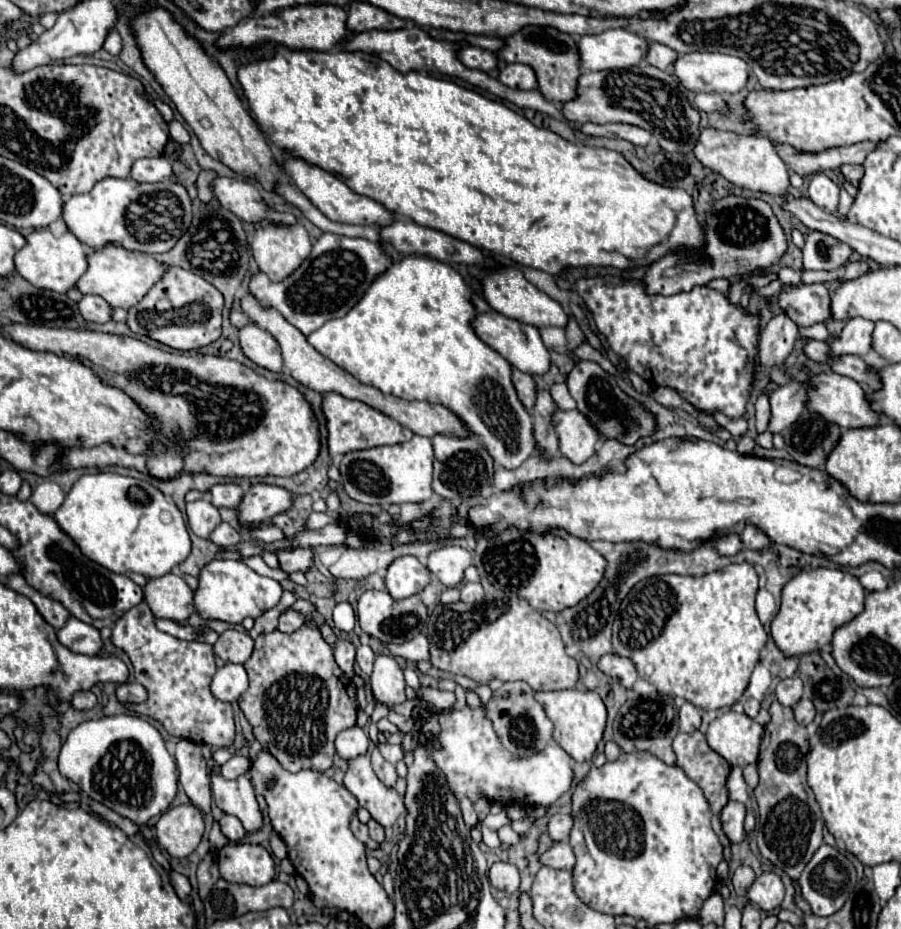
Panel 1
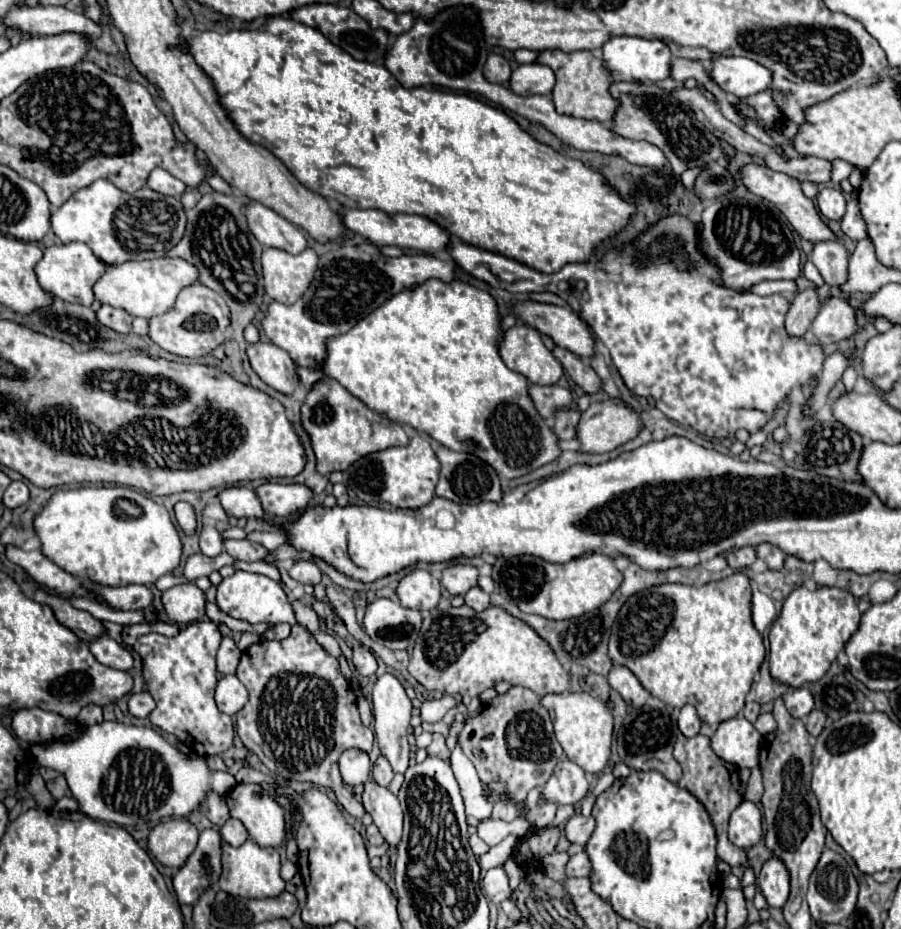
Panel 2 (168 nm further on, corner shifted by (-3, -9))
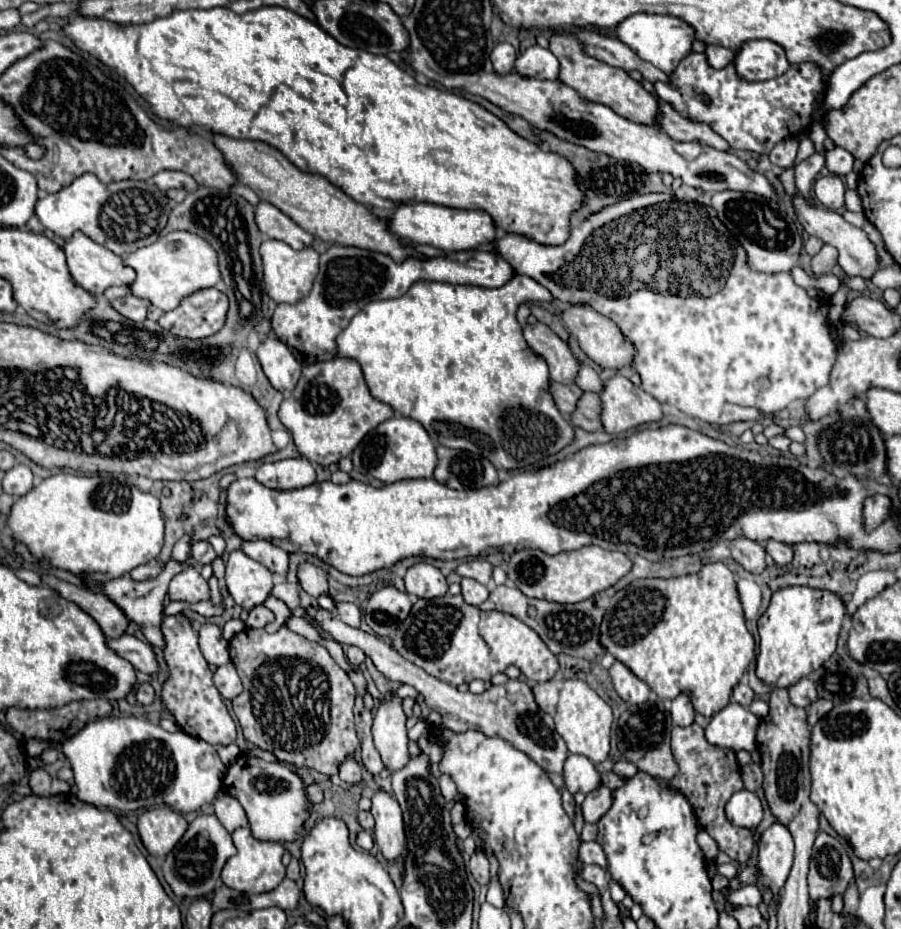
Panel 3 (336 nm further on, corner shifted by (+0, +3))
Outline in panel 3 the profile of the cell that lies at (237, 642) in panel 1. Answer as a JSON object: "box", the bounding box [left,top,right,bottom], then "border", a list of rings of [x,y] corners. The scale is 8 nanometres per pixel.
{"box":[199,624,229,664],"border":[[[203,624],[199,628],[199,648],[209,664],[229,664],[229,642],[221,636],[221,628],[215,624]]]}

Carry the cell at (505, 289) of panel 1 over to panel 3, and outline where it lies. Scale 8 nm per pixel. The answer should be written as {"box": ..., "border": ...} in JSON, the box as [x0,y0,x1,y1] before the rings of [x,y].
{"box":[563,306,635,370],"border":[[[567,306],[563,310],[563,324],[569,330],[569,334],[573,334],[579,342],[579,346],[583,348],[583,352],[597,362],[601,368],[611,368],[611,370],[621,370],[621,368],[629,368],[633,366],[633,358],[635,358],[635,346],[625,338],[625,334],[617,328],[615,322],[611,322],[609,318],[597,314],[595,310],[587,308],[587,306]]]}

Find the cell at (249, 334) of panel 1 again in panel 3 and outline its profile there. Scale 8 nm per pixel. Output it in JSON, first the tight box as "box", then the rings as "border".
{"box":[257,338,301,394],"border":[[[267,338],[257,350],[257,358],[275,390],[289,394],[295,388],[301,376],[301,364],[283,342],[277,338]]]}

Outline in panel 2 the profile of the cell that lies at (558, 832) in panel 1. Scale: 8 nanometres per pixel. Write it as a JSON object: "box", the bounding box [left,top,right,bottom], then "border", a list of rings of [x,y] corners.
{"box":[564,814,594,846],"border":[[[574,814],[568,822],[566,822],[566,828],[564,828],[564,834],[568,838],[570,844],[578,844],[578,846],[584,846],[590,838],[594,830],[594,822],[592,818],[588,816],[582,816],[582,814]]]}

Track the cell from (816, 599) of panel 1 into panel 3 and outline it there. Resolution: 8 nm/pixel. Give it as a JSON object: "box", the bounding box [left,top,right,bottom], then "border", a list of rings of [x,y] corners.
{"box":[755,586,845,688],"border":[[[807,586],[777,590],[757,622],[761,638],[755,670],[757,678],[769,686],[789,688],[801,678],[815,672],[835,652],[843,618],[845,604],[833,592],[813,590]]]}

